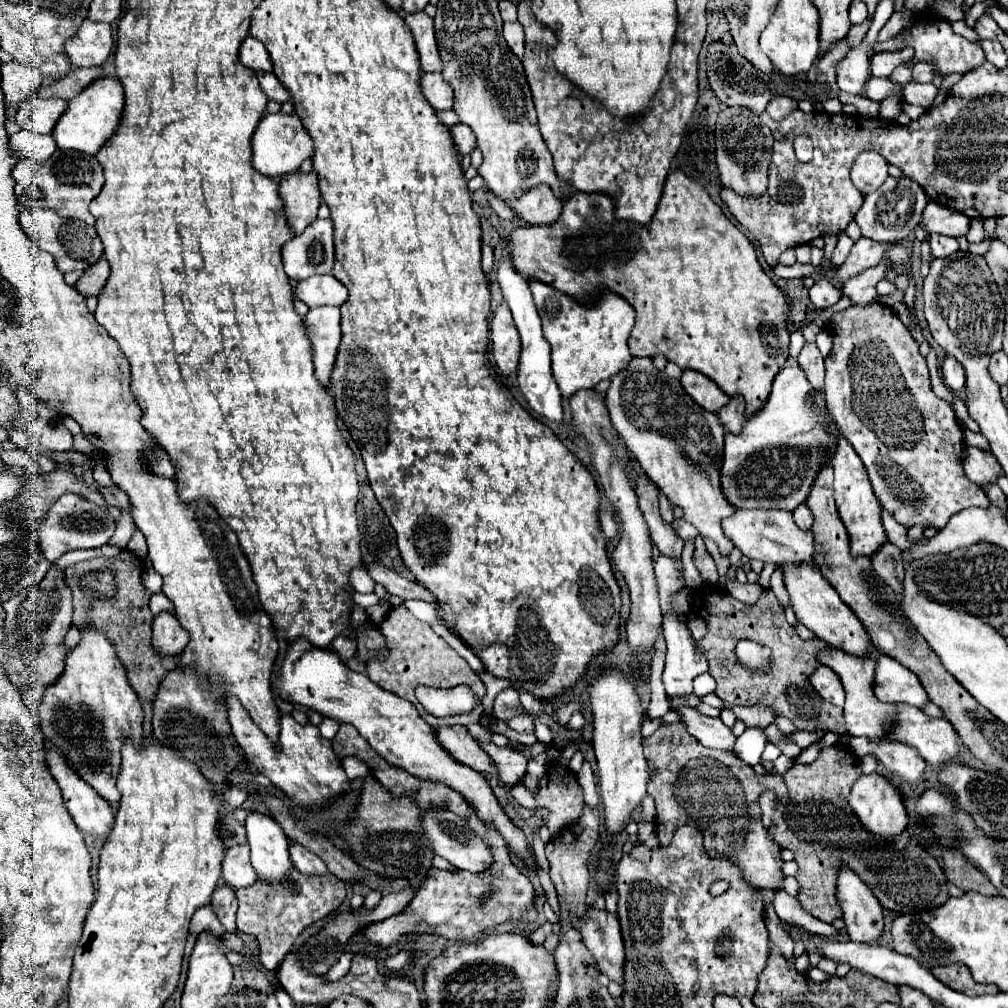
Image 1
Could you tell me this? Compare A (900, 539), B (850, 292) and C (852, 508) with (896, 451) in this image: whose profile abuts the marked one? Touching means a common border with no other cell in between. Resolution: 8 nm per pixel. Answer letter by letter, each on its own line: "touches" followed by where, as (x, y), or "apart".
A: touches (895, 519)
B: touches (865, 305)
C: touches (865, 469)

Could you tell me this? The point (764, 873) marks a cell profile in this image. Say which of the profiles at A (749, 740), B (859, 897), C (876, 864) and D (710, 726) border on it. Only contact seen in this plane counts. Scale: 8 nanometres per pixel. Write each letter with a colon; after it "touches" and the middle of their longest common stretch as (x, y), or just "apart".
A: touches (741, 759)
B: apart
C: touches (760, 816)
D: touches (701, 741)

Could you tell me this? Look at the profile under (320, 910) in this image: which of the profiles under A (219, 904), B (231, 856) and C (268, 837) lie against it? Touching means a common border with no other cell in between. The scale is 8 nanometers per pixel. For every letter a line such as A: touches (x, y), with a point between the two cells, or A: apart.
A: touches (237, 910)
B: touches (247, 887)
C: touches (277, 882)

